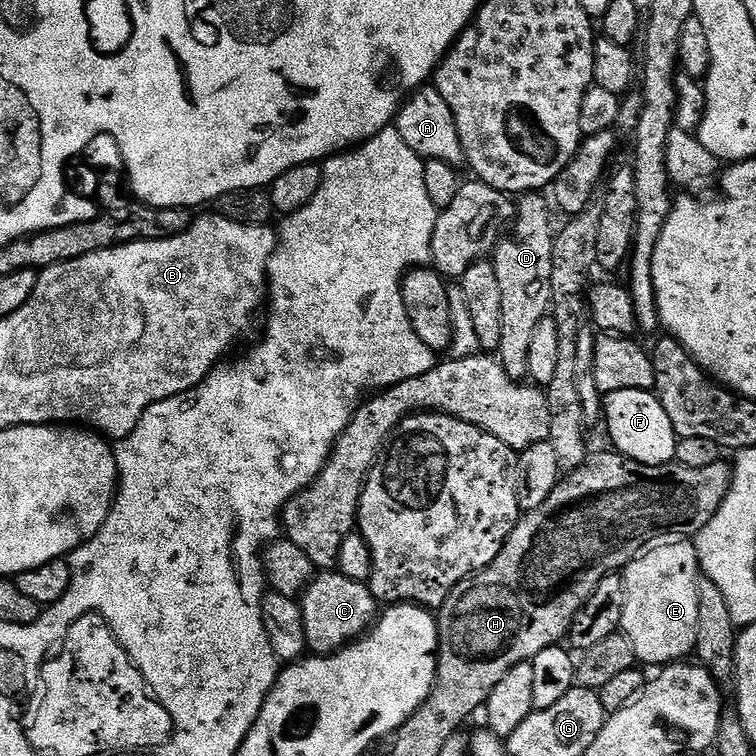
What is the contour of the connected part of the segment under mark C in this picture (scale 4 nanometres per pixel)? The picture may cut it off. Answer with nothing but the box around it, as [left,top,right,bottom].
[298,570,378,656]

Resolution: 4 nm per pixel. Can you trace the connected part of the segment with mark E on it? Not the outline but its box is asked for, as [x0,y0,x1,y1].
[620,538,700,666]

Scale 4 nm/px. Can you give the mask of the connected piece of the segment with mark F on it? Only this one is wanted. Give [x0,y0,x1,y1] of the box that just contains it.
[604,390,678,466]

